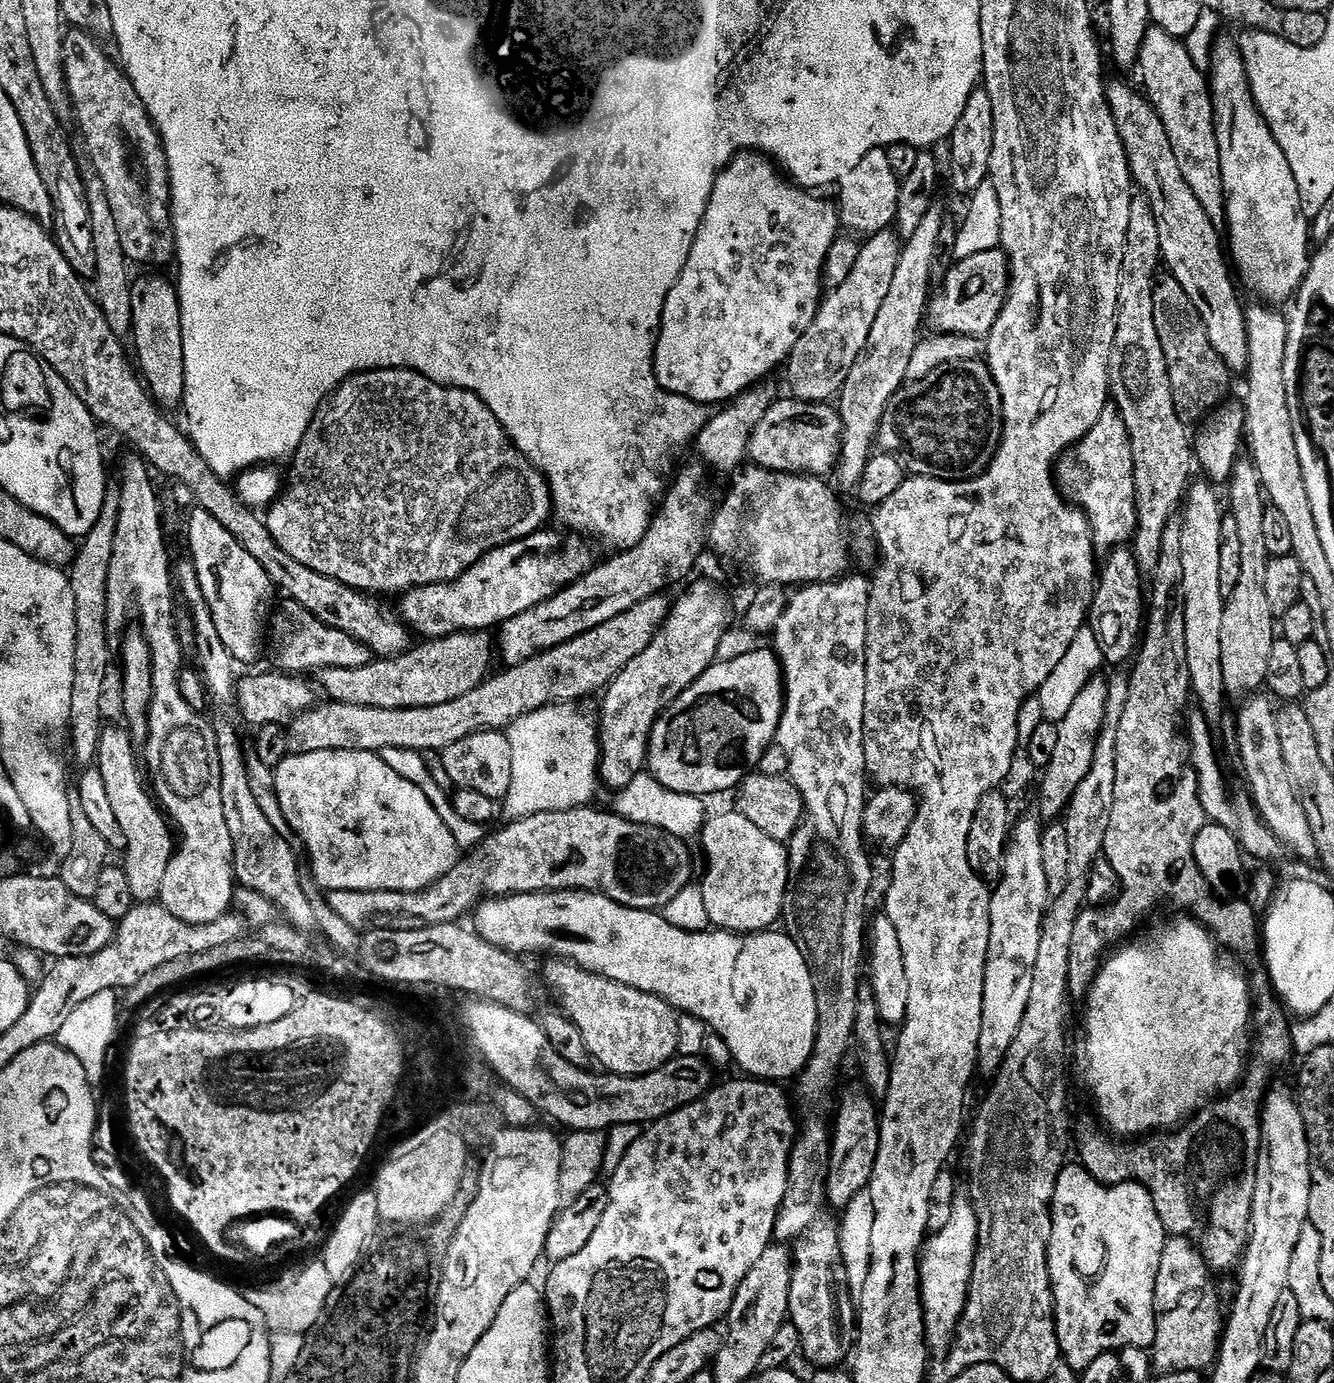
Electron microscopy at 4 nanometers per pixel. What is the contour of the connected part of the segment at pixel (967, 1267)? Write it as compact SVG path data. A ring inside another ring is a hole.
M960 1202L957 1203L950 1222L946 1222L942 1230L925 1239L920 1254L920 1301L924 1307L924 1339L927 1340L929 1349L947 1350L952 1346L956 1328L960 1325L964 1308L968 1304L968 1291L976 1261L976 1247L980 1245L980 1233L980 1220L976 1217L975 1207L971 1203Z

